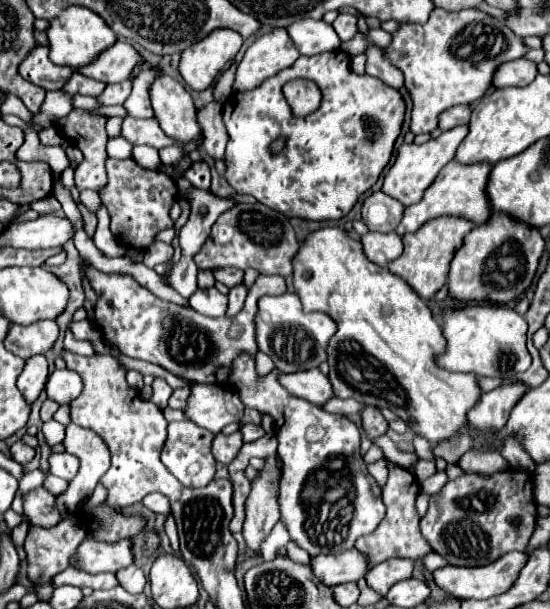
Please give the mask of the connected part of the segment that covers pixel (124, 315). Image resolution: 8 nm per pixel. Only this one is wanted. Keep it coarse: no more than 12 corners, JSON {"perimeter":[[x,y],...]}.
{"perimeter":[[88,268],[102,336],[196,384],[258,352],[254,316],[284,278],[262,274],[234,318],[156,298]]}

